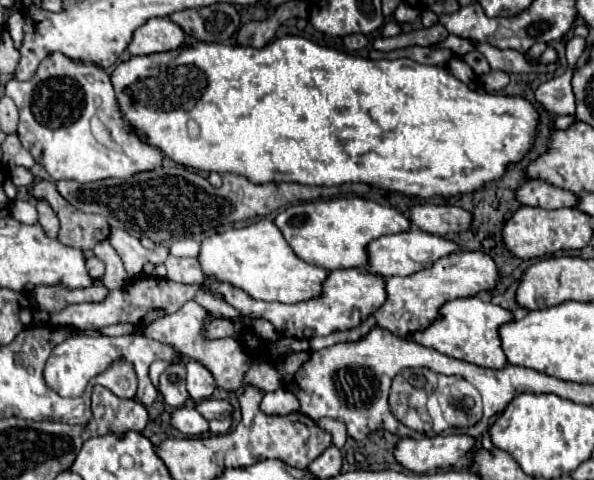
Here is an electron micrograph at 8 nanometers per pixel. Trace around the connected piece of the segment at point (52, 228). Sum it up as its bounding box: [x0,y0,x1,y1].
[36,200,60,238]

